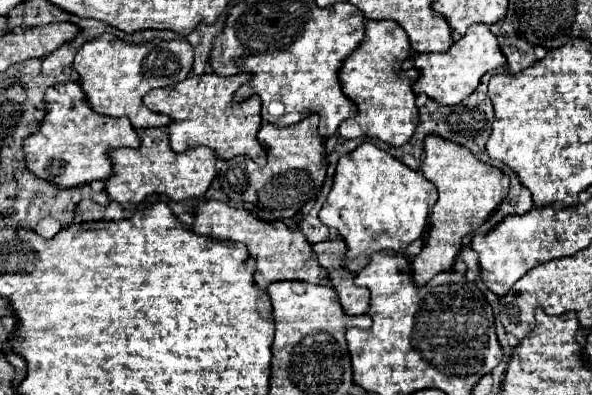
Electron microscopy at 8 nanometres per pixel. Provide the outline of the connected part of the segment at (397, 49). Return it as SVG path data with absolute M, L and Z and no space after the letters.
M367 20L365 22L365 38L359 48L343 62L339 70L339 80L343 94L351 98L359 114L345 120L339 126L339 134L343 138L371 136L379 138L391 146L403 146L409 142L417 128L419 110L415 106L413 84L419 76L419 70L405 70L403 62L411 58L411 44L405 30L393 20Z

